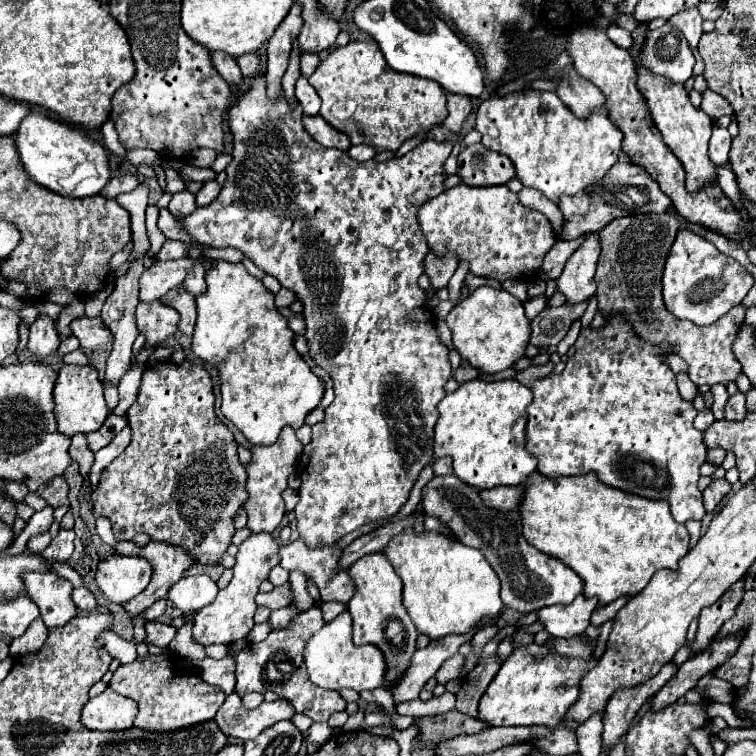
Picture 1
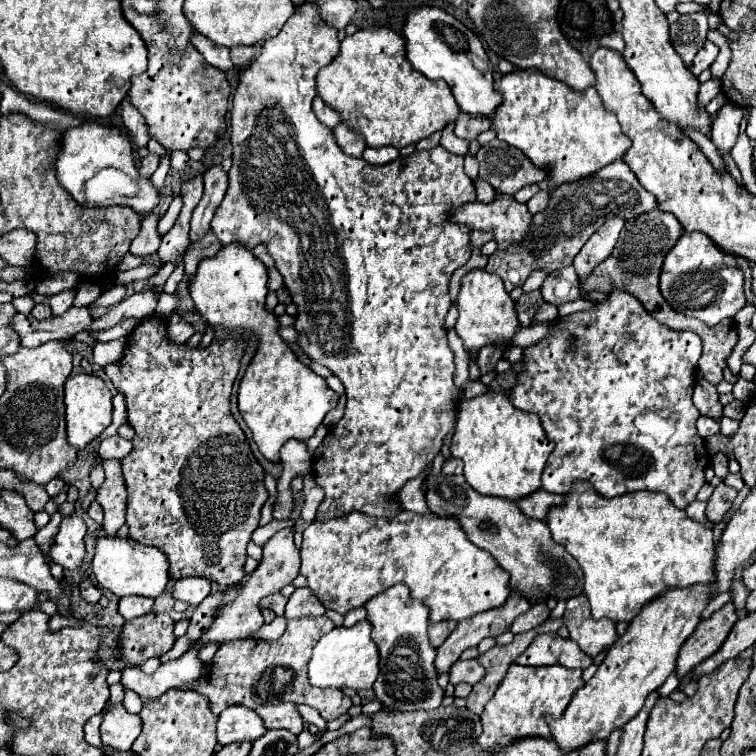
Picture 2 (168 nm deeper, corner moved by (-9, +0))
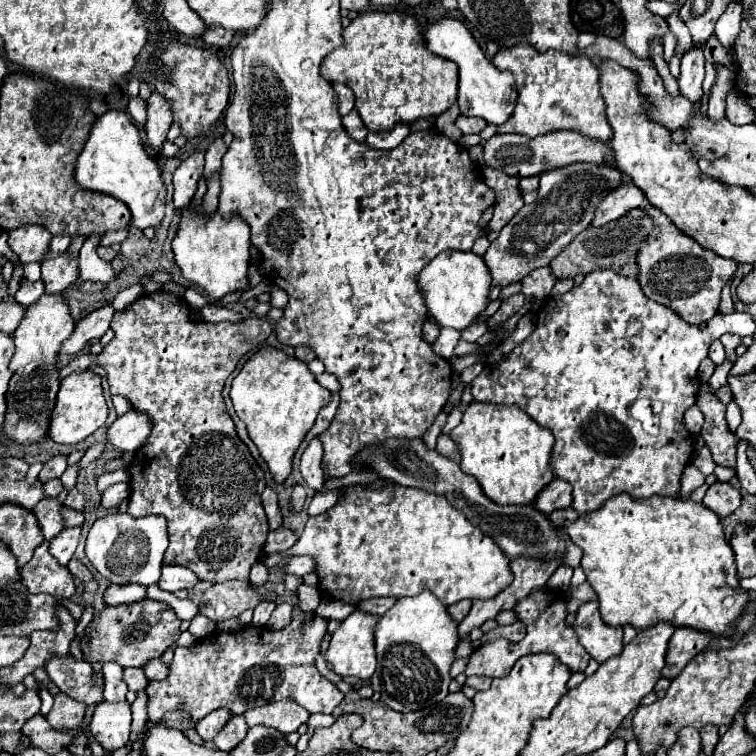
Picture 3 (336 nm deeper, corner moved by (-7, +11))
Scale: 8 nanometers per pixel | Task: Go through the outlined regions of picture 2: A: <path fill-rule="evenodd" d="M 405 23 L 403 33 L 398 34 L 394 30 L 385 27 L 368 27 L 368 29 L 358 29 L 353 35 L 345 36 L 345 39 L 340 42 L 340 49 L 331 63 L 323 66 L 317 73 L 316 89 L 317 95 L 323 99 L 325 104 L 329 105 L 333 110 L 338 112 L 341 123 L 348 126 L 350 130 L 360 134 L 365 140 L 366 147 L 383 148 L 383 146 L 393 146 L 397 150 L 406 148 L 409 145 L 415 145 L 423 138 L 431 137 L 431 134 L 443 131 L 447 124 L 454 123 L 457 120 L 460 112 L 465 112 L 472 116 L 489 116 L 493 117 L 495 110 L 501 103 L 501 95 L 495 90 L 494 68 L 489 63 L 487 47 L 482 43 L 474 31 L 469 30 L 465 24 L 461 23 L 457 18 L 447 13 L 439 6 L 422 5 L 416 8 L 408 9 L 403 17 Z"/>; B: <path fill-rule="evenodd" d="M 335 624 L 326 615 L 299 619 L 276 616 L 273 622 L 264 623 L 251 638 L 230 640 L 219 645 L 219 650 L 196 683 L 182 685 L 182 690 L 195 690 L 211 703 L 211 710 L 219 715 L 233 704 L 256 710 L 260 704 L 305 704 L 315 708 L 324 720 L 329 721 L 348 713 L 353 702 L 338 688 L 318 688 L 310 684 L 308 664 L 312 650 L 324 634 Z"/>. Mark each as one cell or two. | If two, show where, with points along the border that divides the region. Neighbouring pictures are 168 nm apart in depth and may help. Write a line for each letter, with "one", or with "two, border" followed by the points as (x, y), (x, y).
A: two, border (401, 34), (407, 62), (426, 77), (433, 80), (441, 78), (461, 111)
B: two, border (288, 620), (284, 631), (276, 639), (263, 640), (252, 638)

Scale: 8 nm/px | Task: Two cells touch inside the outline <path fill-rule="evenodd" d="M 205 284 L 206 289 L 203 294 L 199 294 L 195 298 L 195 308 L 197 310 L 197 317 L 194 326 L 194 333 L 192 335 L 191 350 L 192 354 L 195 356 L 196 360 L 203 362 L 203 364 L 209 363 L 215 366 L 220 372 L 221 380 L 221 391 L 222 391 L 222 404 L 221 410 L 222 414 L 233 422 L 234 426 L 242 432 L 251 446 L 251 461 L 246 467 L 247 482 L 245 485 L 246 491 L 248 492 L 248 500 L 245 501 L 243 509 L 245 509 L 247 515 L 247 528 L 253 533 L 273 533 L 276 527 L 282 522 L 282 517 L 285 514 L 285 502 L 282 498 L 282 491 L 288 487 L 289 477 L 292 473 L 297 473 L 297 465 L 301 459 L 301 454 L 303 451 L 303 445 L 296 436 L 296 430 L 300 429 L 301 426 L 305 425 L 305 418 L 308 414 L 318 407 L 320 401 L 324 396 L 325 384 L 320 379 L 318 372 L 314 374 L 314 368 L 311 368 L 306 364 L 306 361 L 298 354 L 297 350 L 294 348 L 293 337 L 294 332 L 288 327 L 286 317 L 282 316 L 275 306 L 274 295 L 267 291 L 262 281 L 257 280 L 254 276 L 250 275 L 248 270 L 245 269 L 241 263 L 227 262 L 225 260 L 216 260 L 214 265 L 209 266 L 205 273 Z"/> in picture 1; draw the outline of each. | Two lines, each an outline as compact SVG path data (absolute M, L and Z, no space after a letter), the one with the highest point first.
M216 260L214 261L214 265L209 266L205 273L205 284L206 289L203 294L199 294L195 298L195 308L197 310L197 317L194 326L194 333L192 335L191 342L191 350L192 354L195 356L196 360L203 362L203 364L209 363L215 366L220 372L220 380L221 380L221 391L222 391L222 404L221 410L222 414L233 422L234 426L242 432L248 442L251 445L269 445L273 444L276 439L278 439L278 435L280 435L280 431L284 429L286 426L294 428L294 430L298 430L301 426L305 425L305 418L307 418L308 414L312 412L315 408L318 407L320 401L324 396L325 384L320 379L318 372L314 374L314 368L311 368L306 364L306 361L298 354L297 350L294 348L293 337L294 332L288 327L286 317L282 316L275 306L274 295L267 291L262 281L257 280L254 276L250 275L248 270L245 269L241 263L233 263L227 262L225 260Z
M286 426L278 439L269 445L252 445L251 461L246 467L247 482L245 485L248 492L248 500L245 501L243 509L247 515L247 528L253 533L273 533L282 522L285 514L285 502L282 491L288 487L289 477L297 473L297 465L301 459L303 445L296 436L294 428Z

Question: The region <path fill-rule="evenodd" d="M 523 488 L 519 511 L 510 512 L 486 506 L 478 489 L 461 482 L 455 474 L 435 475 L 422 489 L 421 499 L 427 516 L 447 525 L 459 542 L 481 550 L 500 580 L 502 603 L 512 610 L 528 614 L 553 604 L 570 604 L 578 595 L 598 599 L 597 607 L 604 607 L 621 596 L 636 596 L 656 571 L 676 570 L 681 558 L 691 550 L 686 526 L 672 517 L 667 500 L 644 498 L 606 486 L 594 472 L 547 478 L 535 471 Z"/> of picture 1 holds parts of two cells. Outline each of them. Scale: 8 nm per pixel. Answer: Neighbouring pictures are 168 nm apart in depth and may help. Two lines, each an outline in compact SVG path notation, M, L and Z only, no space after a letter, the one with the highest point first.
M535 471L523 488L519 514L524 539L572 568L582 579L582 595L598 599L597 607L621 596L636 596L656 571L676 570L681 558L691 550L686 526L672 517L667 500L644 498L606 486L594 472L547 478Z
M455 474L435 475L422 489L421 505L427 516L447 525L459 542L481 550L500 580L500 596L505 607L528 614L553 604L570 604L576 596L582 595L582 579L572 568L533 548L524 539L519 511L489 508L478 489L461 482Z

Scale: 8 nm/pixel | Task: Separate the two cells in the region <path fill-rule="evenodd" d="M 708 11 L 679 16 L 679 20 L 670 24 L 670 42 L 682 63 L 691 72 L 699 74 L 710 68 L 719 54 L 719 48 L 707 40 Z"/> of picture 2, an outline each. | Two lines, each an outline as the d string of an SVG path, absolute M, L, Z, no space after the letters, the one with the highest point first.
M708 11L685 14L670 24L670 42L687 68L691 69L695 54L707 40L707 15Z
M705 40L701 49L694 56L693 64L690 69L691 72L693 72L696 77L699 77L701 72L710 68L716 60L717 54L719 54L719 48L716 44L711 42L711 40Z

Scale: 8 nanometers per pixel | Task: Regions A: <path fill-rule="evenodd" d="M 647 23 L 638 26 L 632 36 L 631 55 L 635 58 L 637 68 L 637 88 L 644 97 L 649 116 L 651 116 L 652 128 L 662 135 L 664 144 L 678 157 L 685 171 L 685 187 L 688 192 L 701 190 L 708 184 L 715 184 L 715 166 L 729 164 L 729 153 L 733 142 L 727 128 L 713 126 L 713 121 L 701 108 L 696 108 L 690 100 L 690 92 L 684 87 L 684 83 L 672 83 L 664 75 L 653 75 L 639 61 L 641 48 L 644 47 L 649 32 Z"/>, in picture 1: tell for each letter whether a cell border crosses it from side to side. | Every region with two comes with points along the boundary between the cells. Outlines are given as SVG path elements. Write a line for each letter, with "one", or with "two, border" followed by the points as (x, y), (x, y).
A: two, border (713, 126), (708, 140), (707, 152), (709, 159), (715, 165)

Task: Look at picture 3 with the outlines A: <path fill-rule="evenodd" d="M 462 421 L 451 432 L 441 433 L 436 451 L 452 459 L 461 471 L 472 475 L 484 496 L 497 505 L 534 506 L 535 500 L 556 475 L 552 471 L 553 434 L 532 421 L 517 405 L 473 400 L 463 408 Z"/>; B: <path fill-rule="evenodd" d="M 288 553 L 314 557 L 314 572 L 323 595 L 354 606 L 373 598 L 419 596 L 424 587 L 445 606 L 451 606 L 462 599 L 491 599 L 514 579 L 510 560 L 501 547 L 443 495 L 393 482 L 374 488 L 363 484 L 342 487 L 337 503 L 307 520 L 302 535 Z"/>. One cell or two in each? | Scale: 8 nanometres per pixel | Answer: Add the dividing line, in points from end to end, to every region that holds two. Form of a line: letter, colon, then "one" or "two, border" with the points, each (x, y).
A: two, border (448, 434), (460, 452), (460, 461), (457, 463)
B: one

